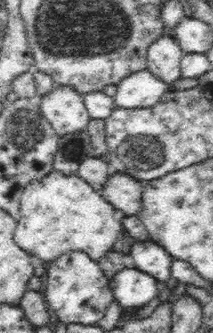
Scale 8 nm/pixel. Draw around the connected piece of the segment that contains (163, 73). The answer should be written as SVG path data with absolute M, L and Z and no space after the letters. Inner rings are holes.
M173 35L156 39L147 53L147 68L159 79L172 84L181 77L181 57L185 53Z

